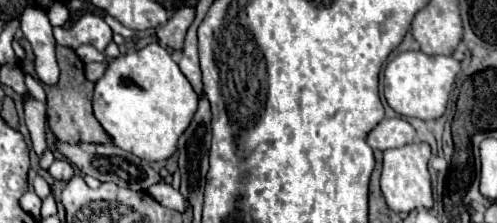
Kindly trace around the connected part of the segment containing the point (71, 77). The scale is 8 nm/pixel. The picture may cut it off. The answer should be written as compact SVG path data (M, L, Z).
M57 46L57 64L59 64L59 70L61 70L59 84L45 86L45 92L47 92L47 124L49 124L51 132L57 136L57 140L71 142L71 144L75 144L75 142L97 142L97 144L109 142L107 132L99 126L97 118L93 116L91 94L93 94L95 84L85 78L81 58L75 54L75 50L65 48L65 46Z

